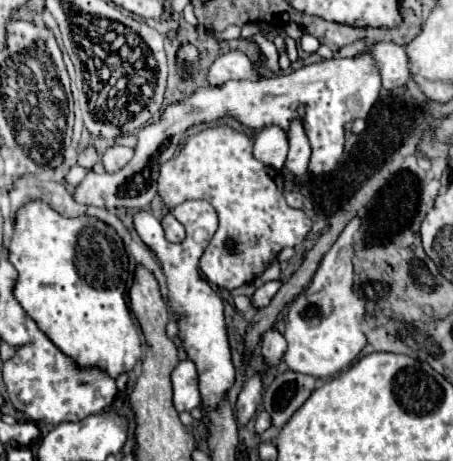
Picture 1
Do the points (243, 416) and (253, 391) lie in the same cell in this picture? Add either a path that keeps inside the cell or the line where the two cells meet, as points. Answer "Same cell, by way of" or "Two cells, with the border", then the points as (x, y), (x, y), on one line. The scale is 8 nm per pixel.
Same cell, by way of (249, 404)

